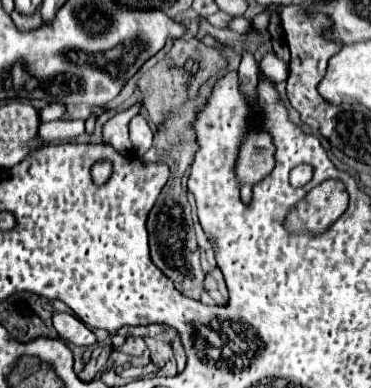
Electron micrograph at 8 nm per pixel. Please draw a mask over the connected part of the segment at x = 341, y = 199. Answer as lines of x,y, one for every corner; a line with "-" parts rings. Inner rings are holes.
323,181
289,211
285,225
291,233
307,231
311,235
319,235
345,213
347,201
349,197
341,181

